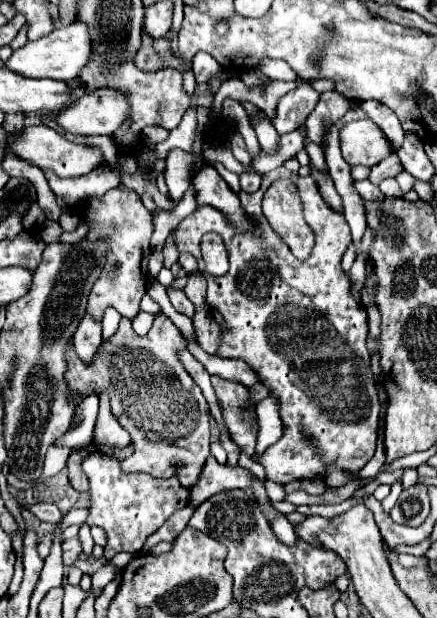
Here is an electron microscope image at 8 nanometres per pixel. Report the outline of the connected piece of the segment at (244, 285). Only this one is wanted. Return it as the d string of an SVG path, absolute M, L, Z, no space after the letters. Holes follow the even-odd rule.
M288 169L270 171L270 175L264 175L264 183L256 193L252 195L240 193L240 199L244 211L248 211L248 215L258 219L260 235L240 235L228 221L224 221L224 215L220 215L220 211L216 211L210 205L202 205L192 215L188 215L178 223L174 237L178 251L194 255L202 272L205 264L200 255L200 239L204 233L208 231L220 233L228 249L230 271L224 277L208 275L206 303L222 315L222 339L216 355L224 359L242 359L254 369L260 383L276 399L282 423L286 427L280 441L276 441L264 451L260 463L266 469L268 481L282 485L300 479L324 479L328 465L336 465L346 475L350 475L350 481L356 481L360 469L368 463L368 459L374 455L376 449L376 423L380 419L380 401L372 379L374 375L370 369L370 357L366 349L368 311L360 301L354 299L352 281L348 273L344 273L344 269L340 267L342 255L348 243L352 241L350 227L344 215L334 211L320 197L318 183L314 181L314 177L300 177L290 173ZM278 179L290 179L296 185L304 209L304 219L316 237L314 249L306 261L300 261L298 257L292 255L290 247L270 227L268 219L262 213L262 197L270 187L270 183Z

